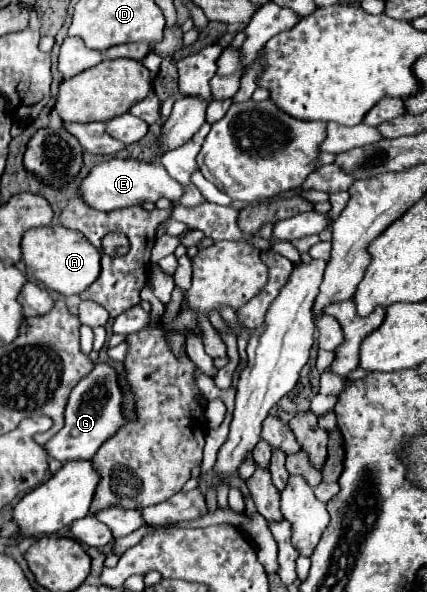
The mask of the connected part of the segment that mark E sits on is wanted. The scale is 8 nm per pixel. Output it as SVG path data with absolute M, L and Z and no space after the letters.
M110 159L98 163L78 185L78 197L98 211L114 211L130 205L142 205L146 201L156 203L160 197L178 199L182 195L182 185L172 179L160 163L142 163L134 159Z

